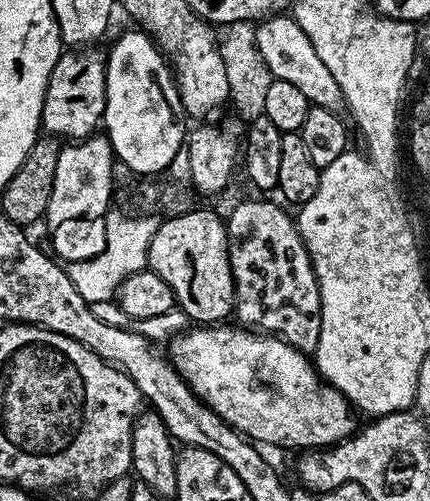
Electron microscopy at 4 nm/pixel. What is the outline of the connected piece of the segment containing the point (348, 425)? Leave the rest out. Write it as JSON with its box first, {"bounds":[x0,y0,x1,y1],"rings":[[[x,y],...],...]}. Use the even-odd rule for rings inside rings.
{"bounds":[168,325,358,449],"rings":[[[197,325],[168,344],[168,354],[178,374],[185,379],[185,384],[193,390],[194,395],[221,420],[241,432],[246,439],[258,445],[270,443],[273,447],[328,449],[344,443],[358,430],[358,416],[354,408],[335,388],[322,380],[306,352],[284,343],[276,335],[242,329],[237,325],[225,326],[229,325]]]}

